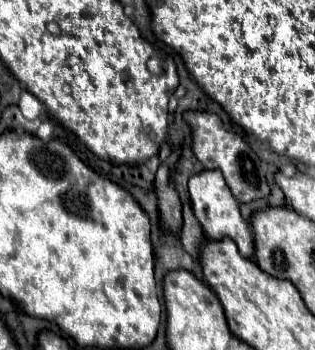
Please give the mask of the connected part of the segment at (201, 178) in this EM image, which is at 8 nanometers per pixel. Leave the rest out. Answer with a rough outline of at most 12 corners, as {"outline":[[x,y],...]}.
{"outline":[[220,171],[188,181],[192,211],[210,239],[230,237],[240,255],[254,243]]}

